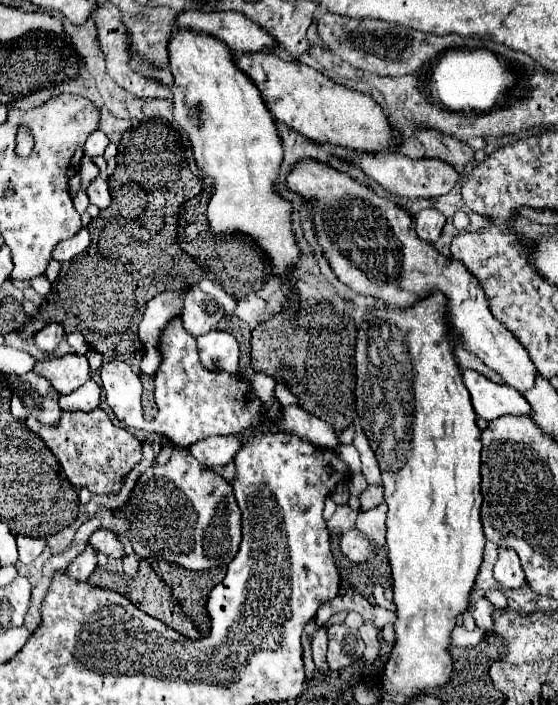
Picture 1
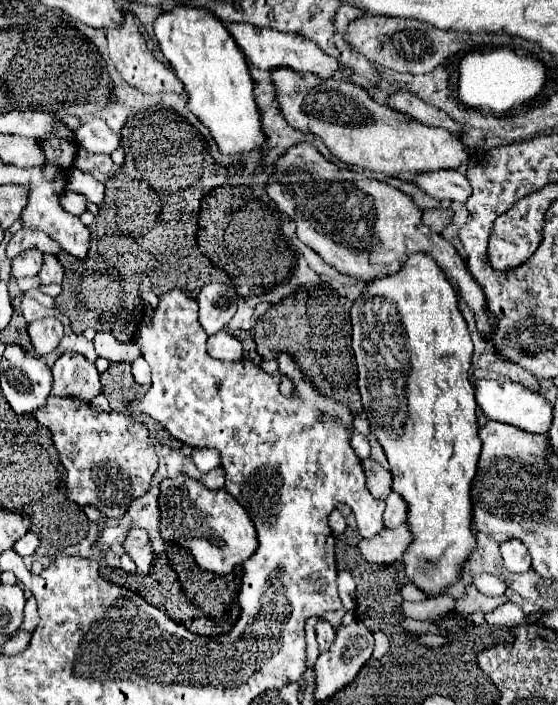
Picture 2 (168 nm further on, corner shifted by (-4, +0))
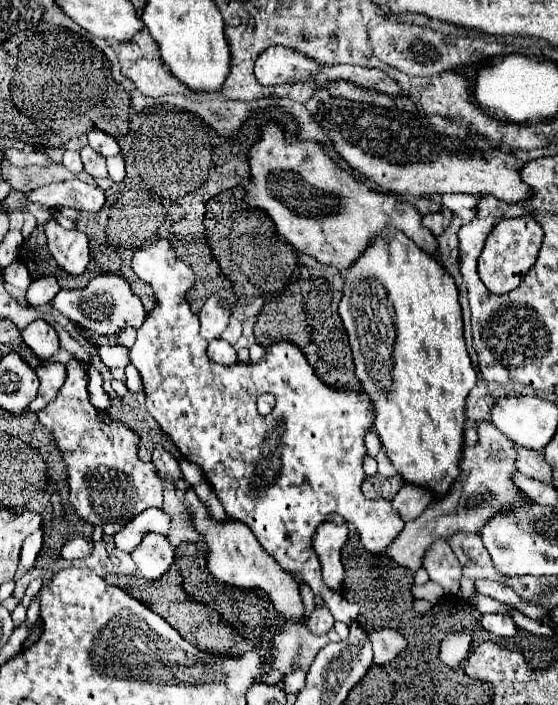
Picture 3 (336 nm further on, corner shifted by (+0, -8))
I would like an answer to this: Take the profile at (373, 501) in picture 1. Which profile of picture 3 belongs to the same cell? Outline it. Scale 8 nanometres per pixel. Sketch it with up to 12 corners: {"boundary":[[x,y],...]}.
{"boundary":[[401,474],[369,476],[363,482],[365,498],[391,500],[405,484]]}

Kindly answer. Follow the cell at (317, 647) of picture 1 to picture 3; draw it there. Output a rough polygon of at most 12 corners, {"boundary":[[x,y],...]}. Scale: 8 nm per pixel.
{"boundary":[[315,606],[307,628],[319,636],[335,620],[325,606]]}

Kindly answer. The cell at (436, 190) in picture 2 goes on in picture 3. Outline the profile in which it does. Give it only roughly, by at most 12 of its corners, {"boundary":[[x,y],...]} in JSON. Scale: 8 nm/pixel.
{"boundary":[[447,194],[443,206],[471,222],[477,214],[477,198],[469,194]]}

